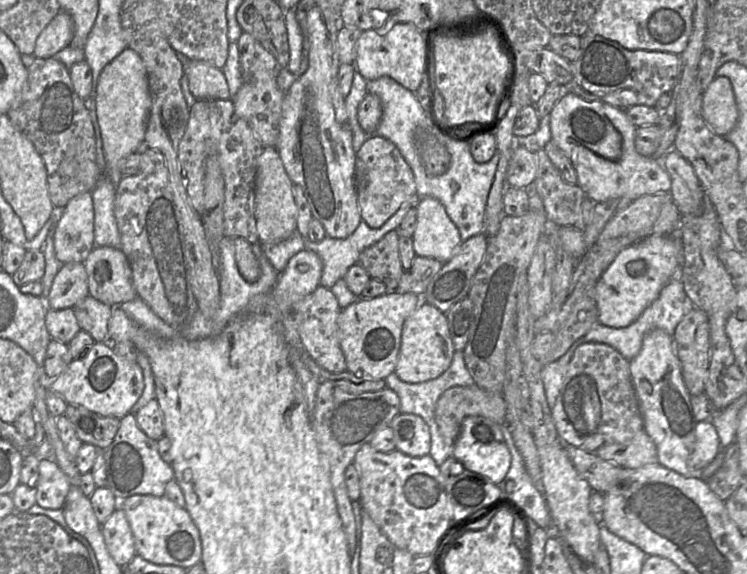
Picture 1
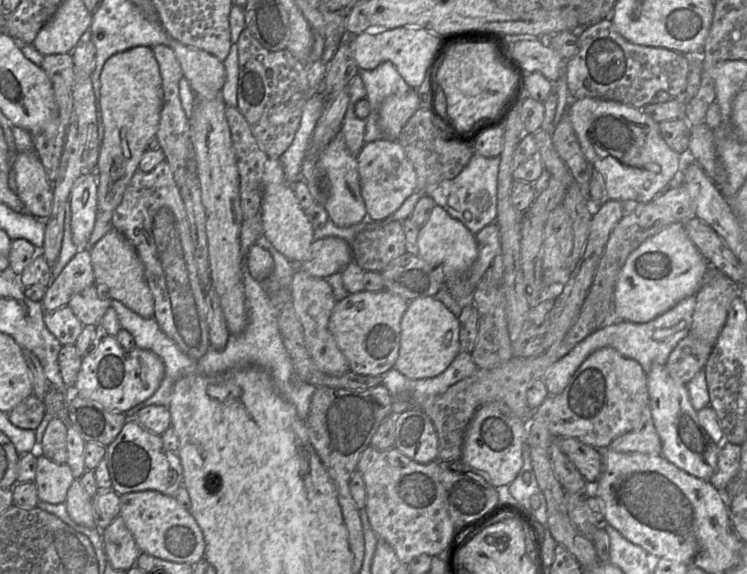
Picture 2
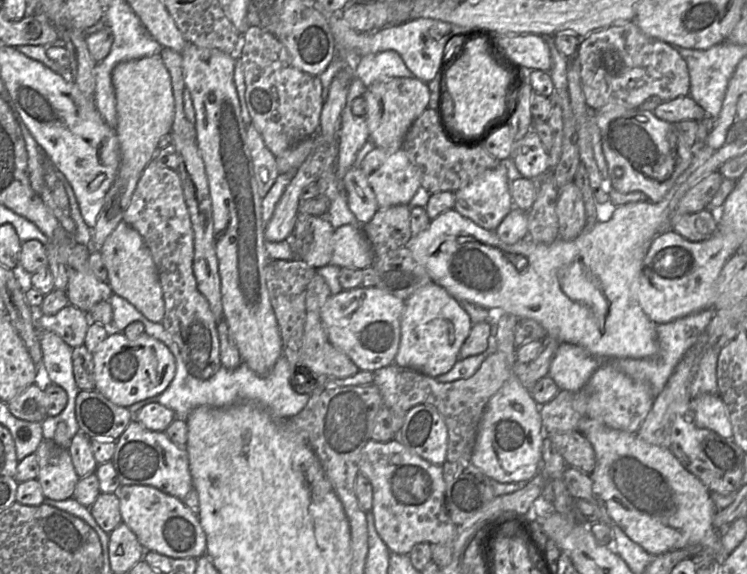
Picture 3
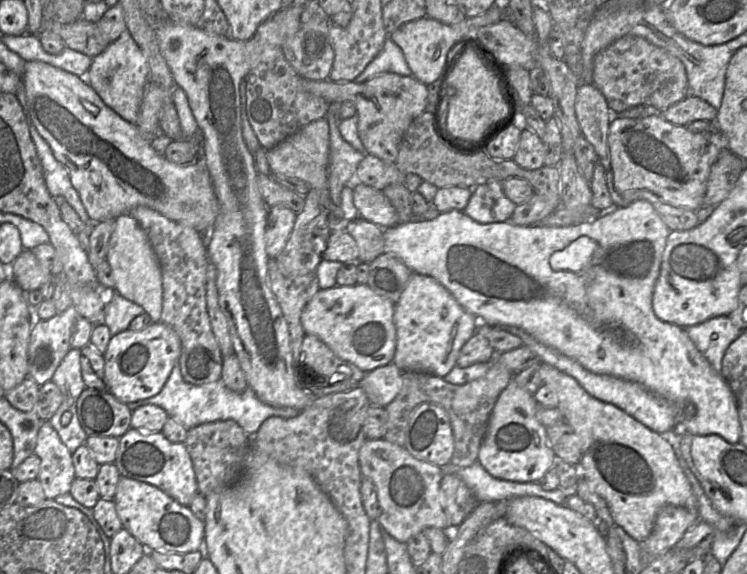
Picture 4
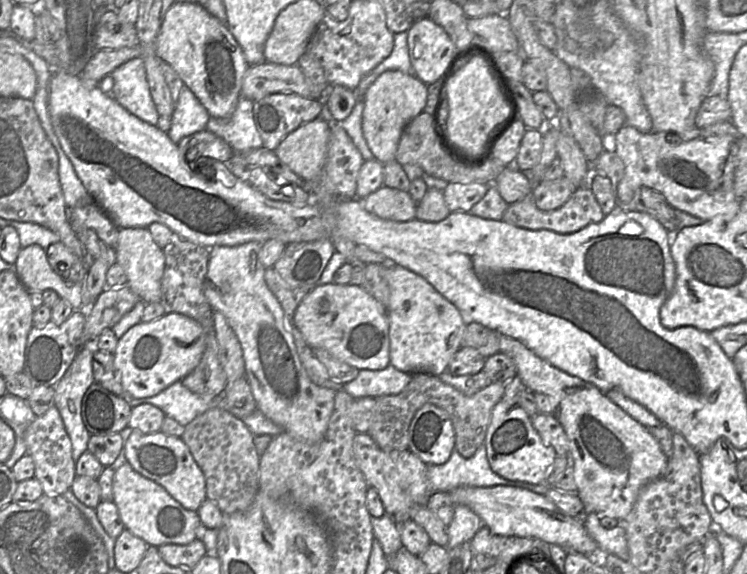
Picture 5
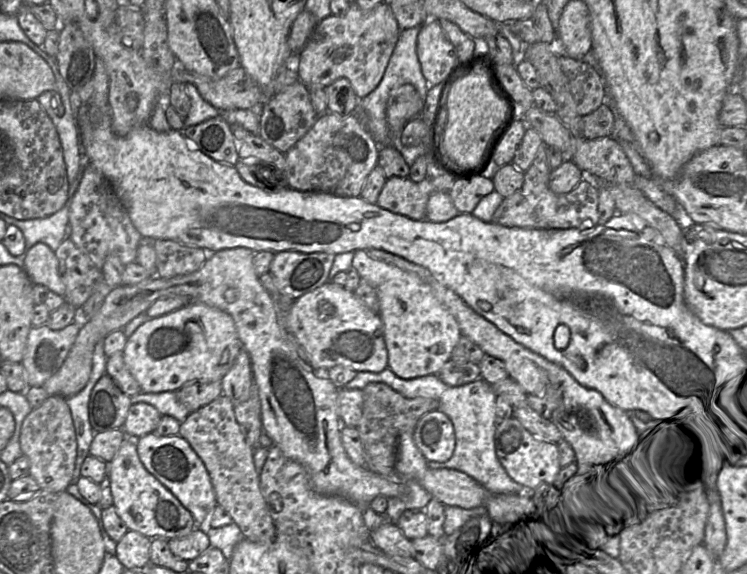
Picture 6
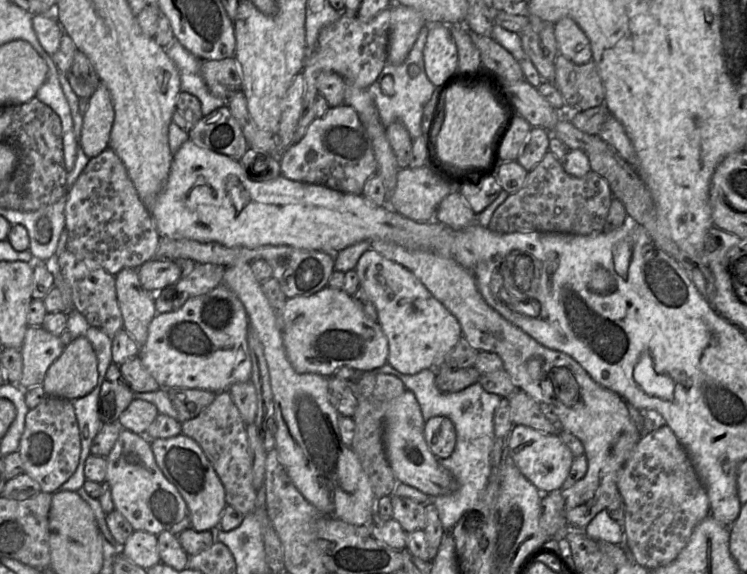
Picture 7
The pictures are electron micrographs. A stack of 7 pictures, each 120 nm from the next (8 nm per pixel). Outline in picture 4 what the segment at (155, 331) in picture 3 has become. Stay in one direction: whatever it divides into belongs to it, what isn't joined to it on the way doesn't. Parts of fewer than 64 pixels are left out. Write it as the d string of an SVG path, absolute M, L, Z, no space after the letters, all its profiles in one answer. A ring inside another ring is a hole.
M114 294L105 308L103 320L99 323L105 324L112 336L129 328L131 321L139 315L144 314L144 309L122 297ZM179 363L174 366L163 389L157 395L129 403L128 407L134 411L148 404L161 407L169 417L181 423L187 430L205 423L233 420L250 437L254 437L262 423L270 417L293 418L300 413L295 408L273 407L264 403L250 387L241 393L234 392L228 389L221 379L205 385L190 384L184 380Z

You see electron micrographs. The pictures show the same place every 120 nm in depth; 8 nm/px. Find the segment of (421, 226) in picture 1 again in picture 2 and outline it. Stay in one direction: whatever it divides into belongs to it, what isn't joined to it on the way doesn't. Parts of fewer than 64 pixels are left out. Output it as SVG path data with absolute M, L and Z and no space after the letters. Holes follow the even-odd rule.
M439 205L433 207L428 221L420 228L417 246L417 256L432 265L439 266L445 277L468 271L478 255L475 235Z

